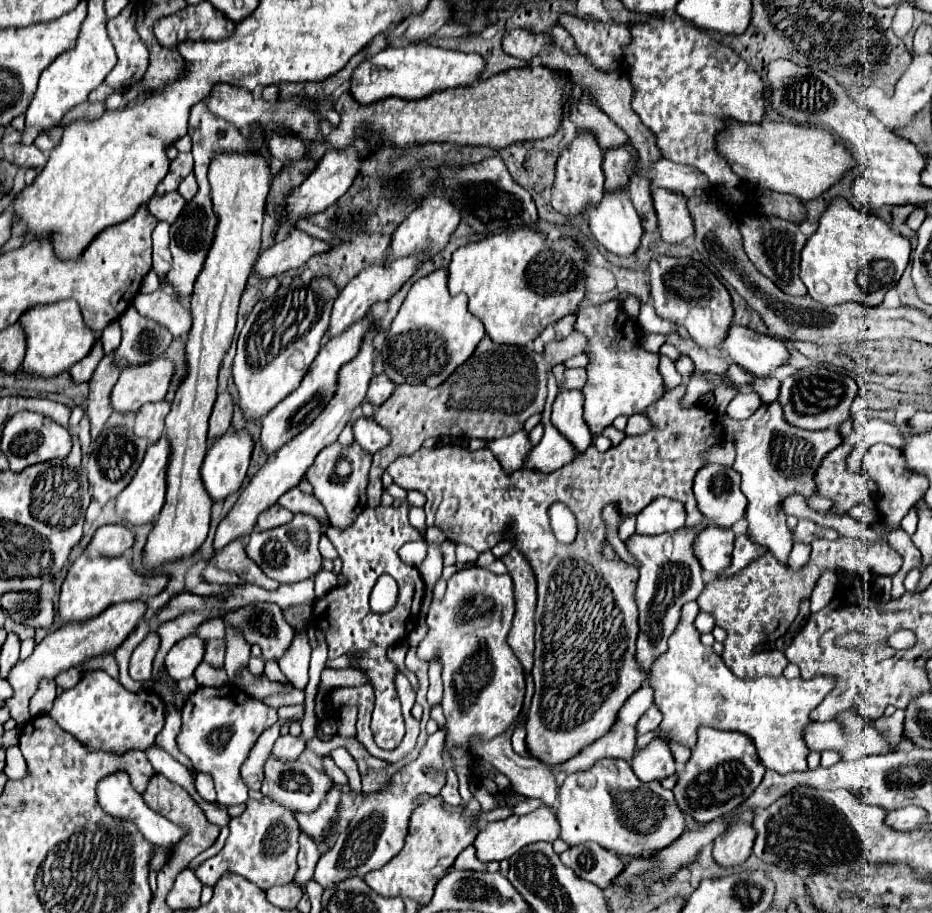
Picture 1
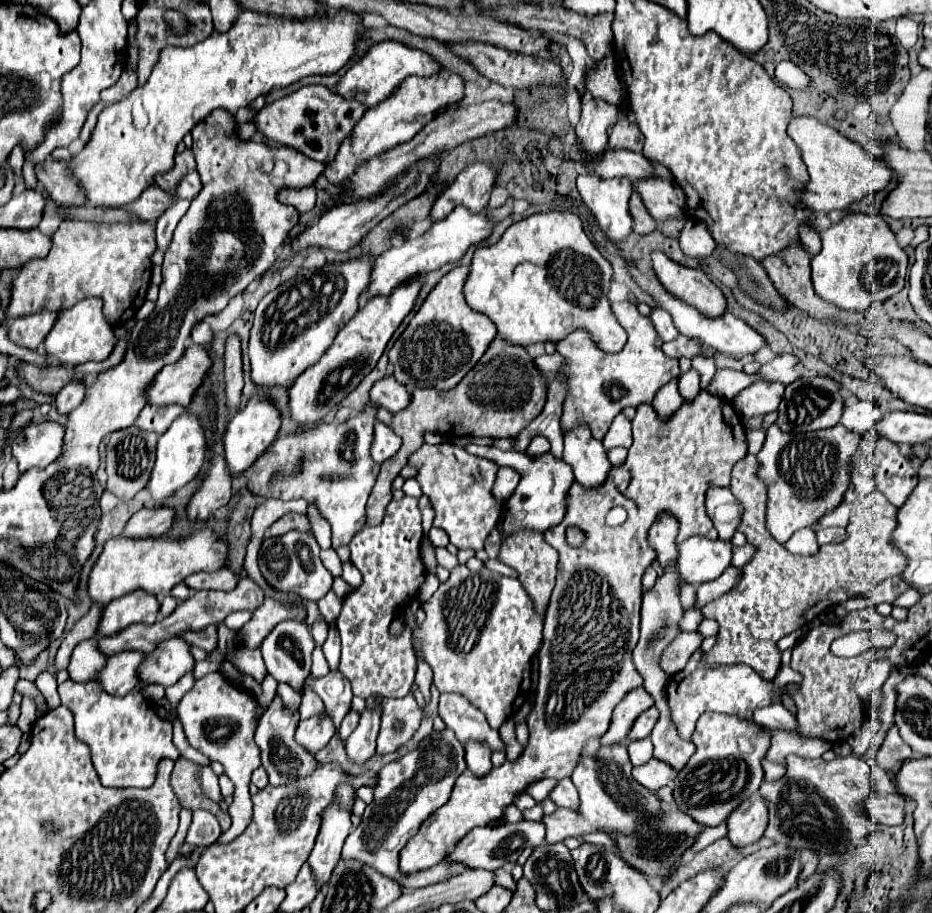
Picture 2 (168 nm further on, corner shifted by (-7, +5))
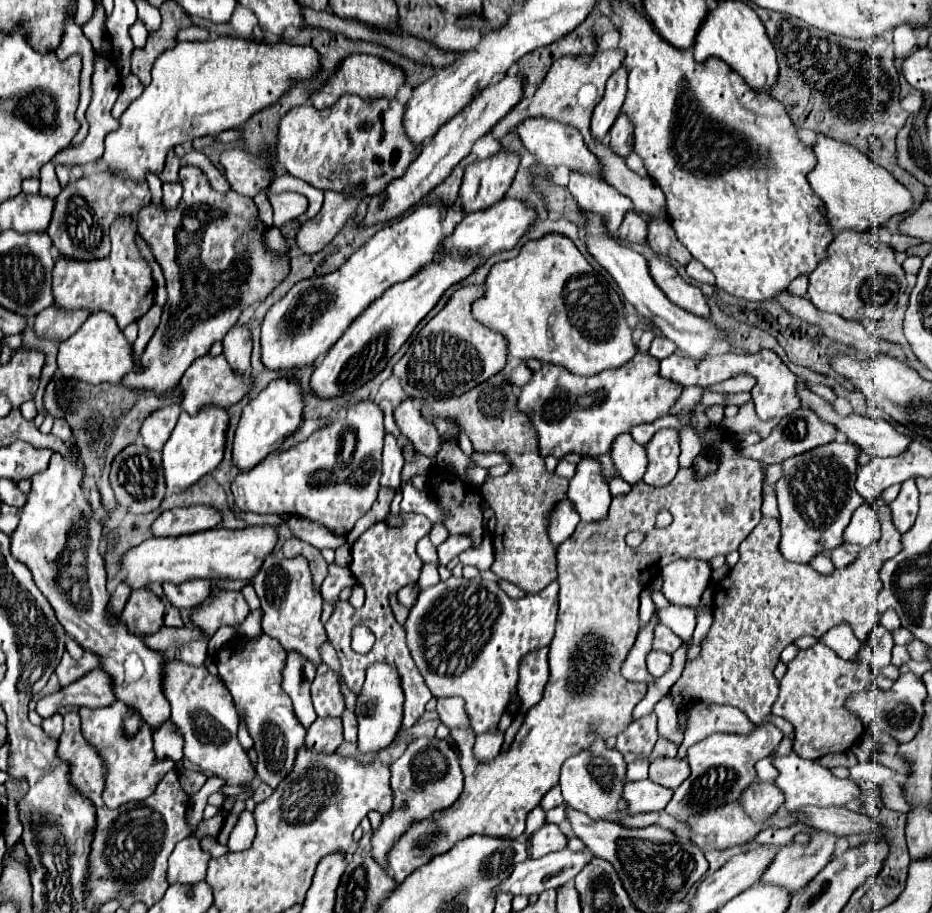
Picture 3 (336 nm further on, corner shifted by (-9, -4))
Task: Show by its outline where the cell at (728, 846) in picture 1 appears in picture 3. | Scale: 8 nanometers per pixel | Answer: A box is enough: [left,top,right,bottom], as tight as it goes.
[742,782,784,820]

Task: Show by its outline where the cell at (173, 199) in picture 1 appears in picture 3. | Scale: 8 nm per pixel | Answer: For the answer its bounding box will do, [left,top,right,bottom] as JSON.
[48,172,150,260]

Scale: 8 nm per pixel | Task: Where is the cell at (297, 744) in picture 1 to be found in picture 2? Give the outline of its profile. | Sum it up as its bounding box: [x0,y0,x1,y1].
[294,713,334,755]

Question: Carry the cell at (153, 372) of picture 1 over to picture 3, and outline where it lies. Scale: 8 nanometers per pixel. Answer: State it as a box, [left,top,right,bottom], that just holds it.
[180,354,252,414]

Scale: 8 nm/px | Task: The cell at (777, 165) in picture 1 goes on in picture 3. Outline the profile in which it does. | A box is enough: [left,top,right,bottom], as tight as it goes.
[808,134,912,234]

